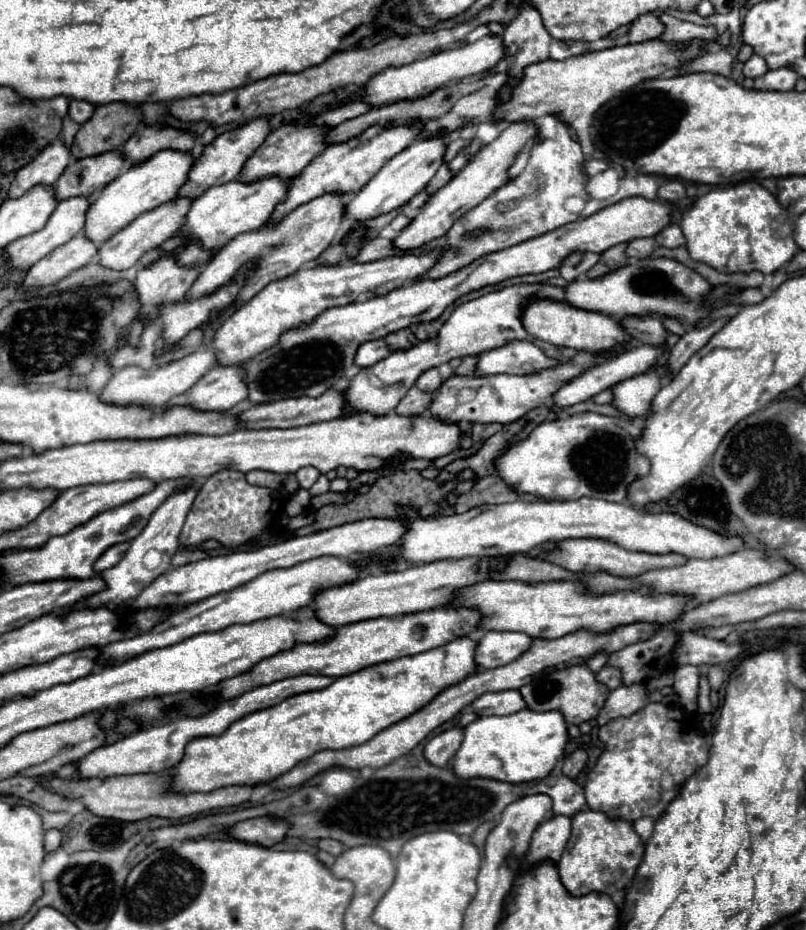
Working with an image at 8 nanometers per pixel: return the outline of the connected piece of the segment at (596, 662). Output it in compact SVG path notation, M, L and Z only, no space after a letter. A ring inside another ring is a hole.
M601 651L601 653L595 653L593 657L589 657L589 659L587 659L587 663L585 663L585 665L587 665L587 667L593 671L593 673L597 673L597 671L601 671L601 669L605 667L605 663L607 663L607 657L609 657L609 655L607 655L605 651Z

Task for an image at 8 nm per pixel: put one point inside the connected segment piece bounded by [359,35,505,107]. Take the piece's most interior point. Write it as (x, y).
(417, 79)

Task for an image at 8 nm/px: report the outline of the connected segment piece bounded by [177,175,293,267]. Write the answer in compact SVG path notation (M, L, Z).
M269 175L251 183L235 179L225 185L215 185L213 189L209 189L209 193L203 193L201 197L197 197L197 201L193 201L191 205L191 211L187 213L187 223L181 229L181 233L189 235L189 245L177 249L177 263L185 267L193 263L203 265L211 259L213 251L227 245L239 233L259 229L265 221L269 221L273 209L281 201L285 201L291 183L293 183L293 177L285 179L277 175Z

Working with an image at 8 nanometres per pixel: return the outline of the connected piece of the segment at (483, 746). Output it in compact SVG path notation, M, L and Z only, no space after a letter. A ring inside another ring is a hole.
M523 709L503 717L479 717L465 727L461 747L451 759L451 767L457 777L465 779L485 777L505 783L537 781L551 773L559 757L565 753L567 739L567 725L563 715L557 711L535 713L531 709Z

